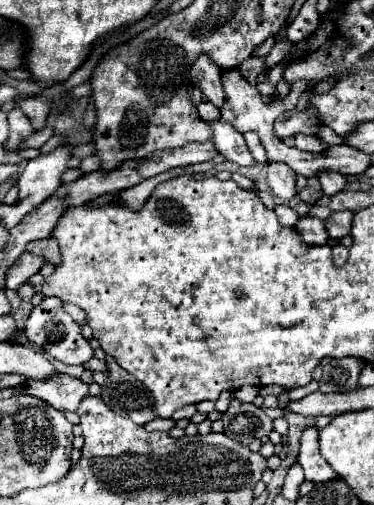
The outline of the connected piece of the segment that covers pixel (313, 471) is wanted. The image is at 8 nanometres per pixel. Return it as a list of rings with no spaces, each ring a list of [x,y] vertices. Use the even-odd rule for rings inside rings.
[[[310,427],[302,433],[302,445],[300,445],[300,457],[298,457],[306,481],[312,483],[324,483],[324,481],[332,481],[336,479],[336,471],[332,471],[332,467],[324,461],[324,457],[320,455],[318,449],[318,429]]]

